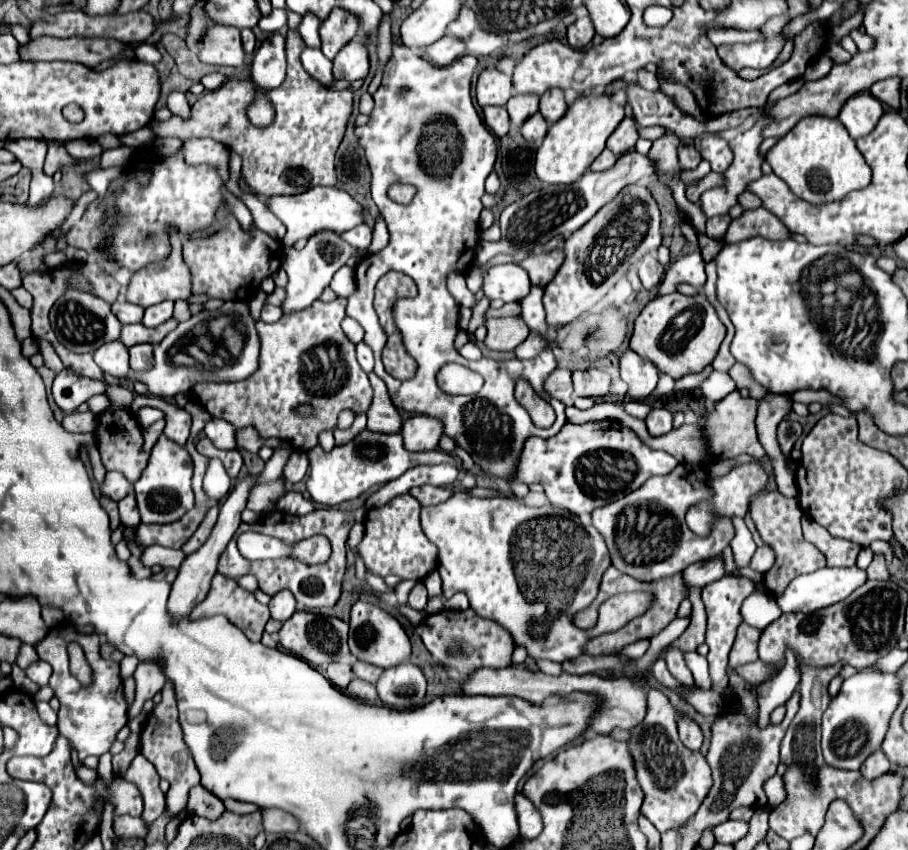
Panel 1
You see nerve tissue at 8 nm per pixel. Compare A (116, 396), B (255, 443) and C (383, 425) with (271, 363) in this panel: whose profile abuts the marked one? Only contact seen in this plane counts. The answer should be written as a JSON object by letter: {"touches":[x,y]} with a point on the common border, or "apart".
{"A":"apart","B":{"touches":[253,429]},"C":{"touches":[373,393]}}

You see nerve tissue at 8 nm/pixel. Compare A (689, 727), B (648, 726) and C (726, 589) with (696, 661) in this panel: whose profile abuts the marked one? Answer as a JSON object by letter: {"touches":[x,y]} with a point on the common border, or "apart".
{"A":"apart","B":"apart","C":{"touches":[708,672]}}

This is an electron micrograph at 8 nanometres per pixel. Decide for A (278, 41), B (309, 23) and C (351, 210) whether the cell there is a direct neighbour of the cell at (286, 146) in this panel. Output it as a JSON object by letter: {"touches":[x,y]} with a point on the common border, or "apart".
{"A":{"touches":[285,69]},"B":{"touches":[301,36]},"C":{"touches":[299,192]}}

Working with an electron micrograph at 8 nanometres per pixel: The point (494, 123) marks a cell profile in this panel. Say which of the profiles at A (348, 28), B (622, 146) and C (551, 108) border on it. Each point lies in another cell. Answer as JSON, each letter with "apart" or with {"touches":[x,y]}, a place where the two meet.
{"A":"apart","B":"apart","C":"apart"}

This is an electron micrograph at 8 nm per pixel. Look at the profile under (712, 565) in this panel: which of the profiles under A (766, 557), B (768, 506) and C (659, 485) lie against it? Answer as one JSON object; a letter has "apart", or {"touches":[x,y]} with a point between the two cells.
{"A":"apart","B":"apart","C":{"touches":[699,561]}}

